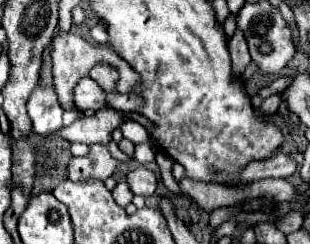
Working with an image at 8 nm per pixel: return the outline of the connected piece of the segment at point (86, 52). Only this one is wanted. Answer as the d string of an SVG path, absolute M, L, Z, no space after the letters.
M55 34L53 36L53 42L51 42L51 56L53 56L53 78L55 78L55 94L59 98L59 104L63 110L69 110L69 112L75 112L77 118L83 118L83 110L75 108L73 104L73 88L77 86L77 82L89 74L89 68L93 68L93 64L99 64L99 62L107 62L111 66L115 66L119 70L119 84L117 84L117 90L121 94L131 94L133 88L137 88L137 84L141 84L141 78L129 68L129 64L125 64L125 60L121 60L115 52L103 48L103 46L93 46L89 44L87 40L83 40L81 36L77 34Z

